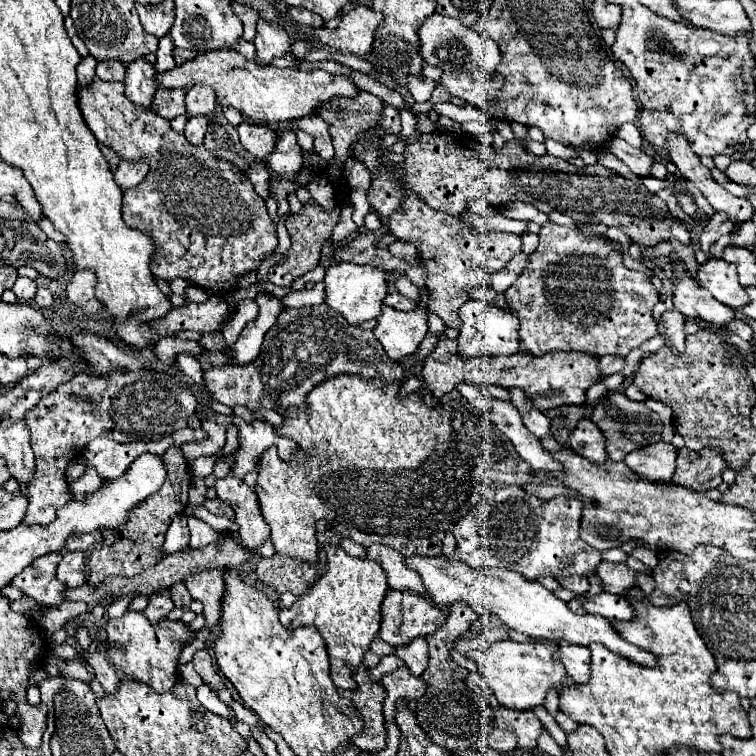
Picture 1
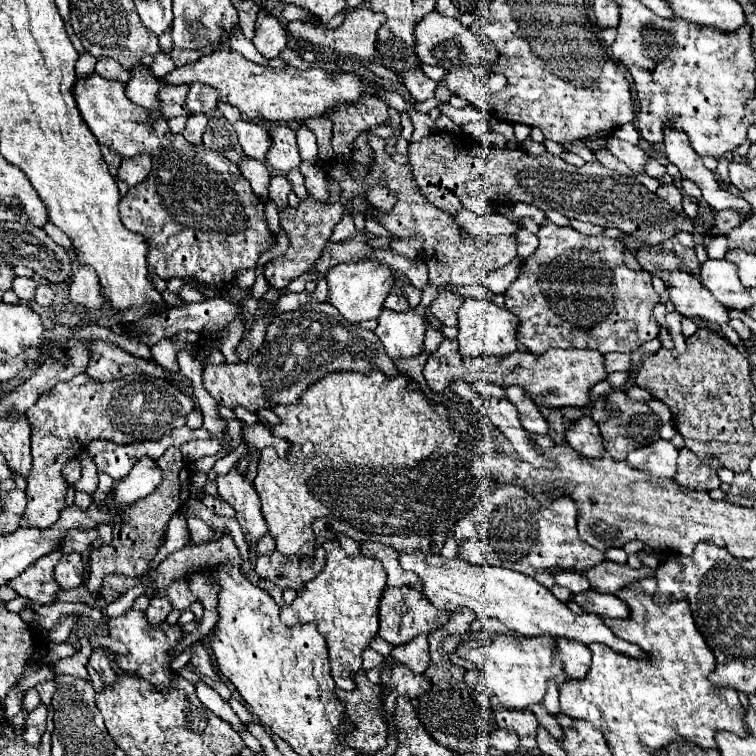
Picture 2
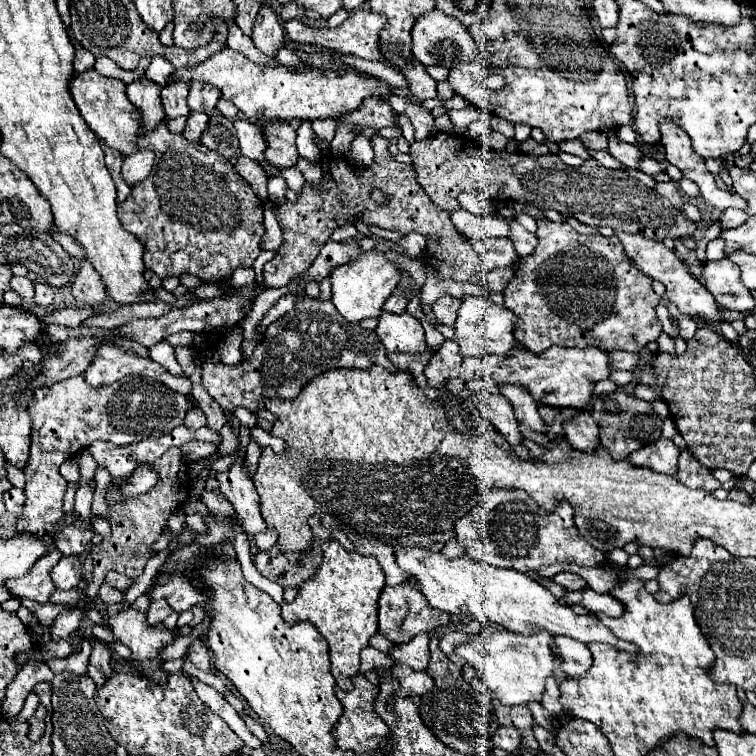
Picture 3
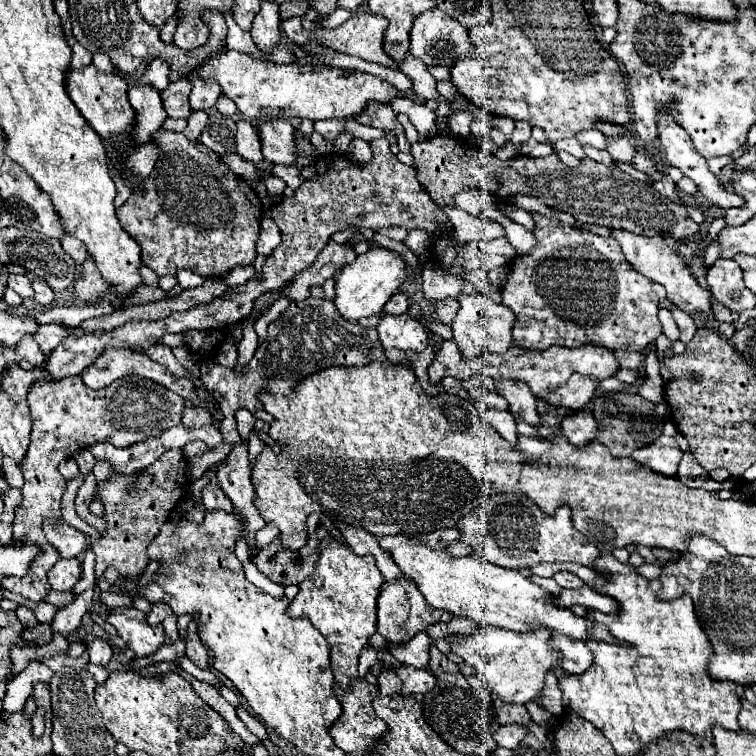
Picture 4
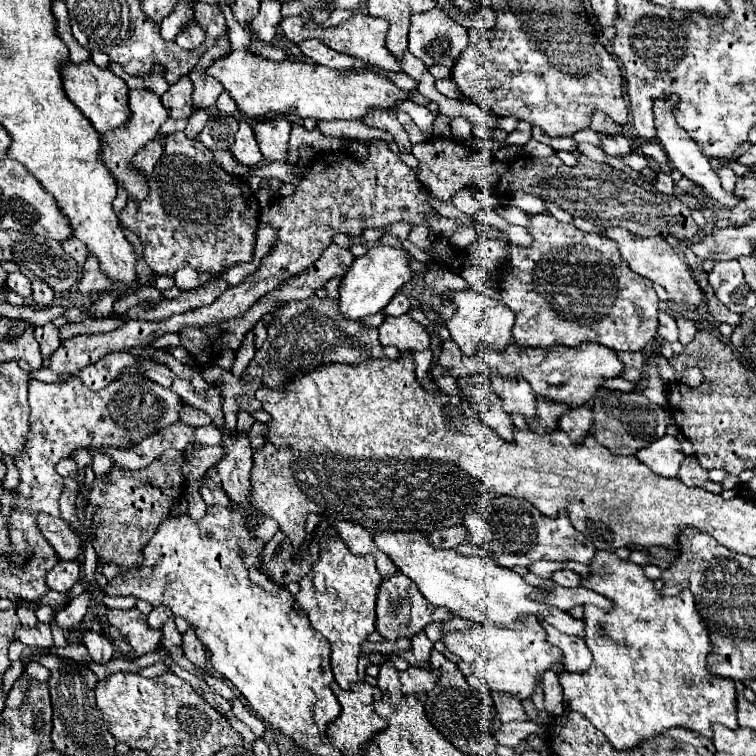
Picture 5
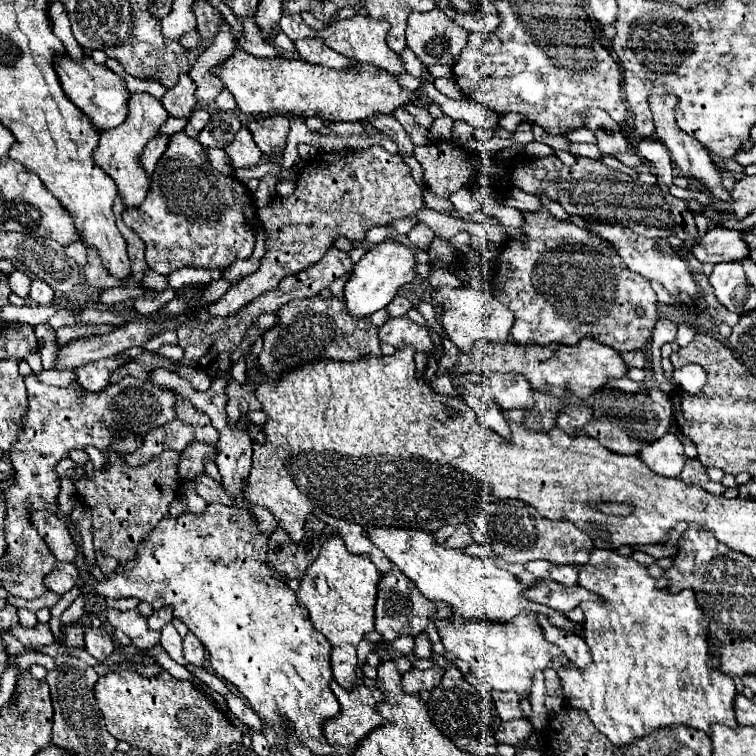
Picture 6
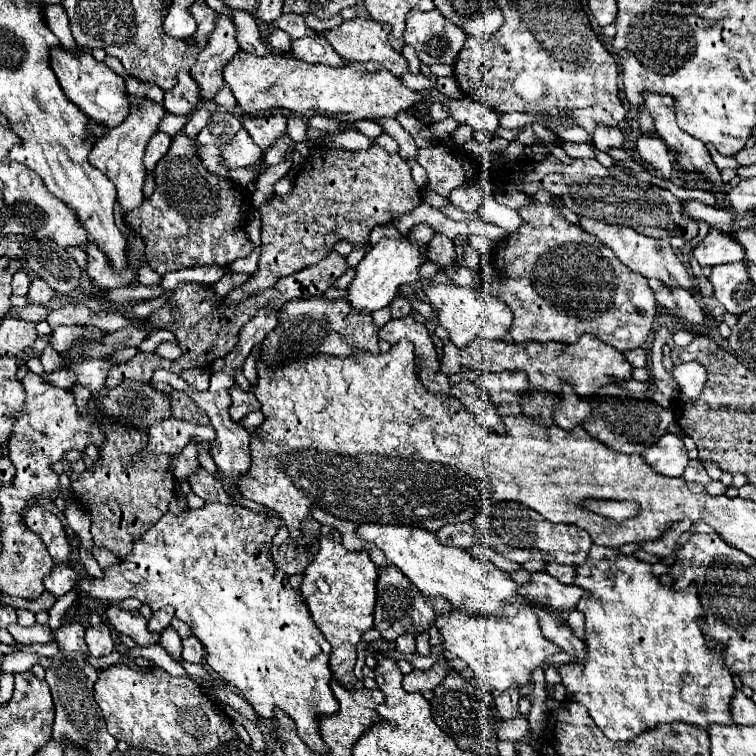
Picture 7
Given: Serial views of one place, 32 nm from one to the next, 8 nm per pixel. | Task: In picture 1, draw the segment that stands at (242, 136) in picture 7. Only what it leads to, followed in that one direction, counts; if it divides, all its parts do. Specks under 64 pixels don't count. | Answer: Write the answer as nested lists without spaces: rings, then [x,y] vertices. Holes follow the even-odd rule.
[[[242,122],[238,128],[238,136],[242,146],[256,156],[258,160],[266,160],[268,154],[276,148],[278,134],[272,130],[268,124],[252,124],[252,122]]]

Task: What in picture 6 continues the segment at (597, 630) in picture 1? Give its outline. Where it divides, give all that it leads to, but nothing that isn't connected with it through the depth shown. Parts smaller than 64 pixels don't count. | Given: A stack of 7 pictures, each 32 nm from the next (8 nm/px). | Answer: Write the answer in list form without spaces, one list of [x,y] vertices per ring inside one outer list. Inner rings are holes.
[[[372,528],[368,530],[370,540],[388,556],[388,560],[400,568],[416,586],[418,590],[432,602],[444,602],[452,608],[458,616],[466,620],[490,620],[498,624],[508,624],[520,612],[536,612],[544,614],[550,624],[568,632],[568,634],[582,634],[584,626],[572,622],[562,612],[536,604],[524,596],[526,584],[518,580],[518,576],[502,570],[494,564],[494,560],[482,560],[476,556],[466,556],[460,550],[440,548],[434,544],[430,532],[410,530],[410,528]]]

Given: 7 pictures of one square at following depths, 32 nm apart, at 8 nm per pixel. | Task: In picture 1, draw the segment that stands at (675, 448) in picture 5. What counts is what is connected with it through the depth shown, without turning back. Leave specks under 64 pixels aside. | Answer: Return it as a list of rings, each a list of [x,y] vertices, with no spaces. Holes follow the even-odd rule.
[[[664,442],[638,448],[626,456],[626,466],[650,482],[668,482],[676,470],[676,448]]]

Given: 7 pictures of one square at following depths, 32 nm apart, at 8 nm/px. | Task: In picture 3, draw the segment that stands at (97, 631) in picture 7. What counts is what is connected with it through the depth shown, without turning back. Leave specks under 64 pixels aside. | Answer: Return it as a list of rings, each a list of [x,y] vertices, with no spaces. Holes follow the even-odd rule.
[[[92,644],[92,654],[90,654],[90,664],[94,664],[100,672],[104,672],[106,680],[112,678],[114,670],[110,666],[110,656],[112,652],[104,644]]]

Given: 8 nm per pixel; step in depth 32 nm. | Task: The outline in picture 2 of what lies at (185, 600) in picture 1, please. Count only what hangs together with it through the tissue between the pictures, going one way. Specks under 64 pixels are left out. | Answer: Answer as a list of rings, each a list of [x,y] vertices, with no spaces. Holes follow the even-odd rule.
[[[178,580],[178,582],[172,582],[168,588],[164,588],[164,590],[158,590],[156,594],[168,594],[168,598],[172,600],[172,606],[174,608],[178,608],[178,610],[186,610],[196,598],[190,594],[190,590],[188,590],[188,584],[186,584],[186,580]]]

